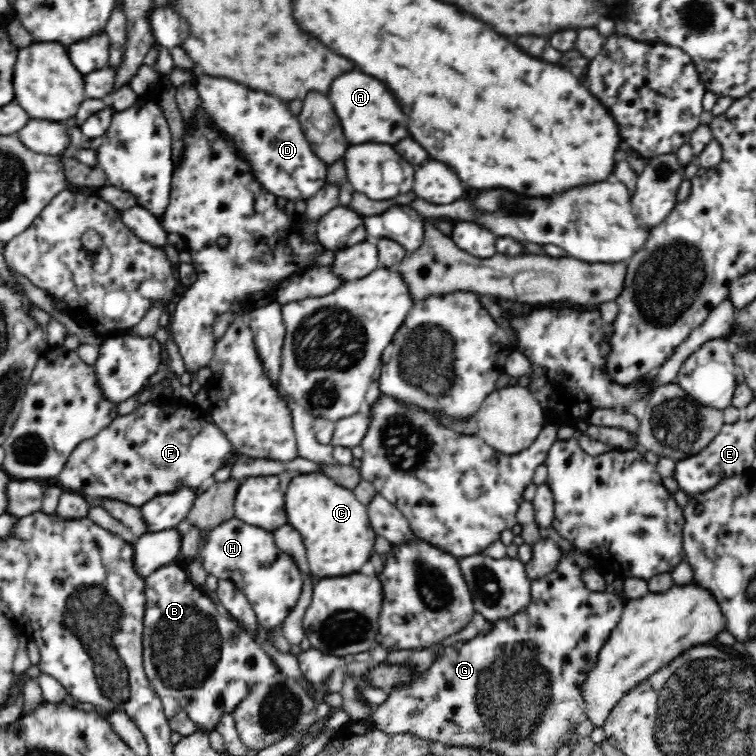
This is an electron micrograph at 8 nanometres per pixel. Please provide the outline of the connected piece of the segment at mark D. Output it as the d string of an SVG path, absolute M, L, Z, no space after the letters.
M197 71L194 82L201 108L215 122L217 130L232 140L238 152L252 164L258 183L286 200L307 201L326 184L326 164L313 152L299 117L294 116L286 102L266 92L248 90L232 80L210 78Z

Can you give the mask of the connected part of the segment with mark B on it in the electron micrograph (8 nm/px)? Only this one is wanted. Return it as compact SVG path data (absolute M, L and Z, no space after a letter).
M183 562L172 563L152 572L148 578L145 578L145 593L147 598L143 628L143 666L145 668L145 673L150 676L152 684L157 686L156 691L160 696L168 695L177 700L180 708L186 711L188 718L196 723L196 727L198 727L196 731L210 734L215 730L222 716L226 713L231 713L240 703L244 702L244 700L250 696L250 692L253 692L256 685L276 678L276 675L282 673L281 669L266 653L266 650L263 650L259 642L256 642L249 634L243 632L232 619L220 616L218 608L216 608L214 602L210 600L210 597L205 594L204 589L199 588L196 584L189 581L189 575L187 574Z

